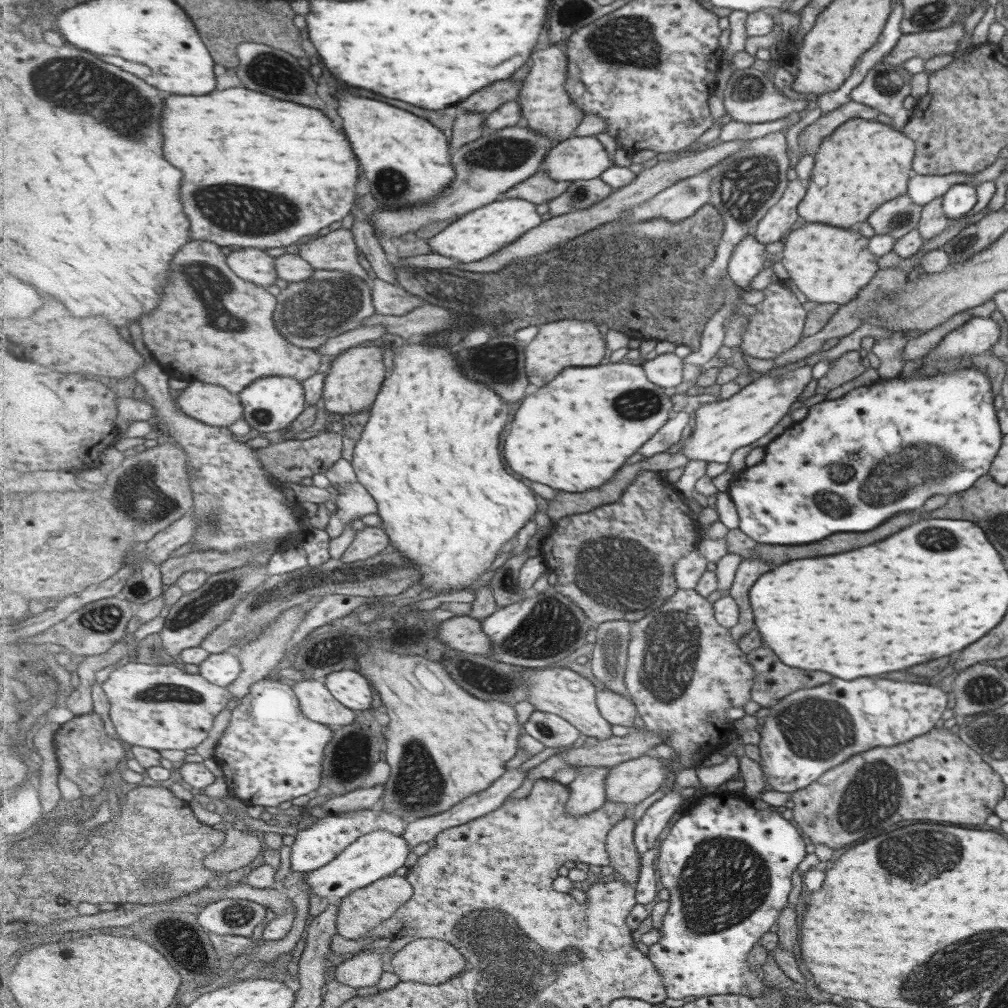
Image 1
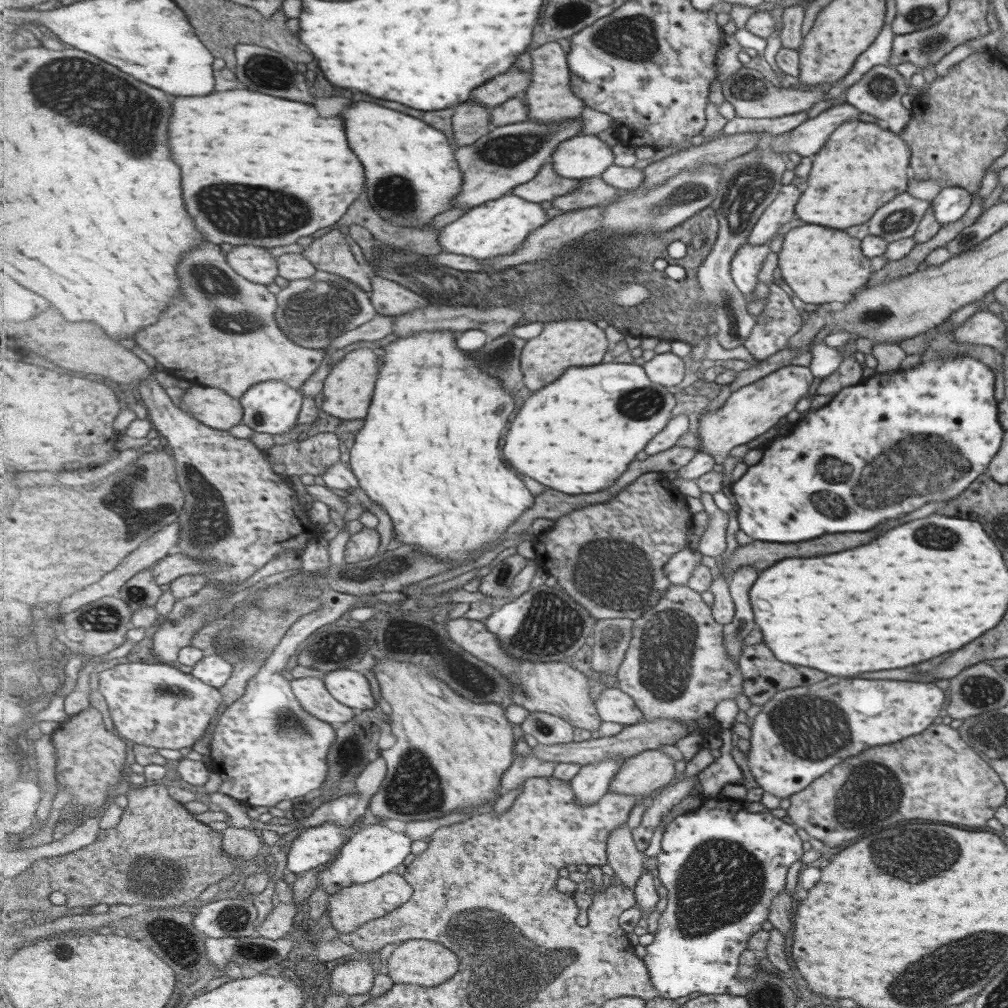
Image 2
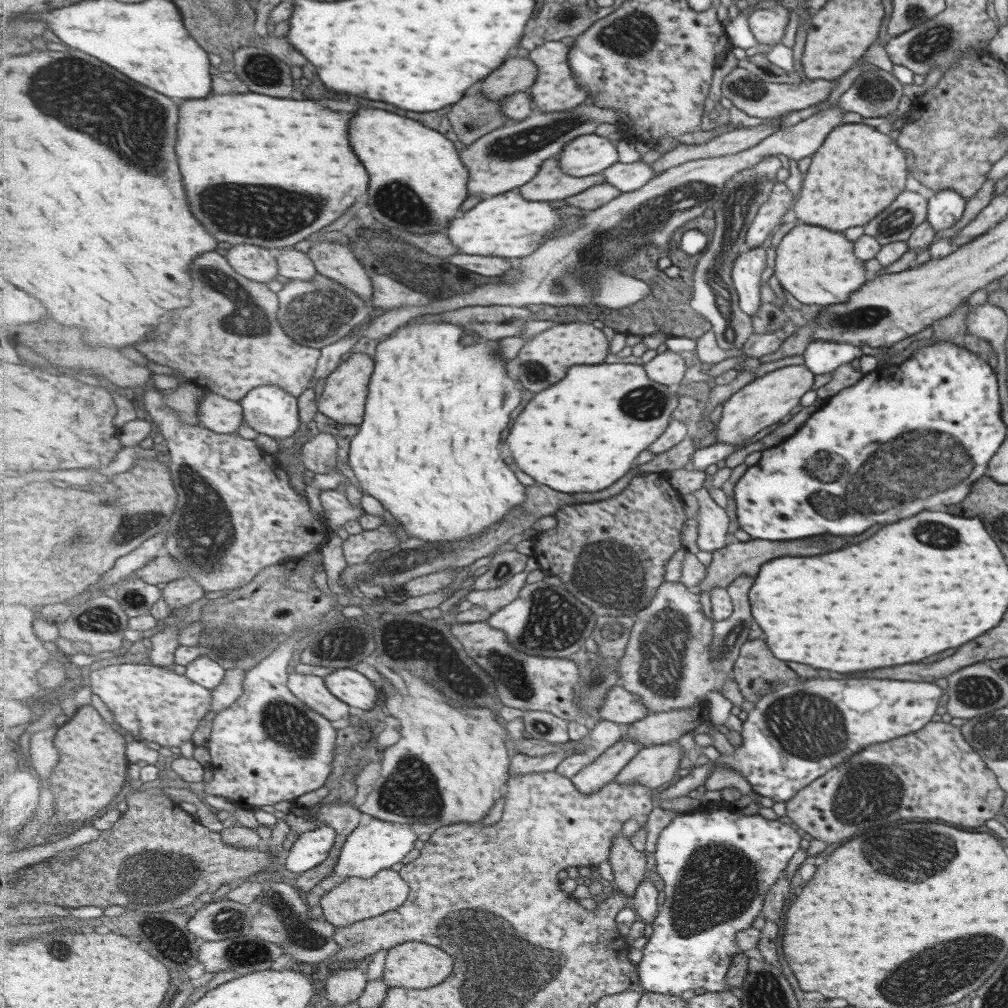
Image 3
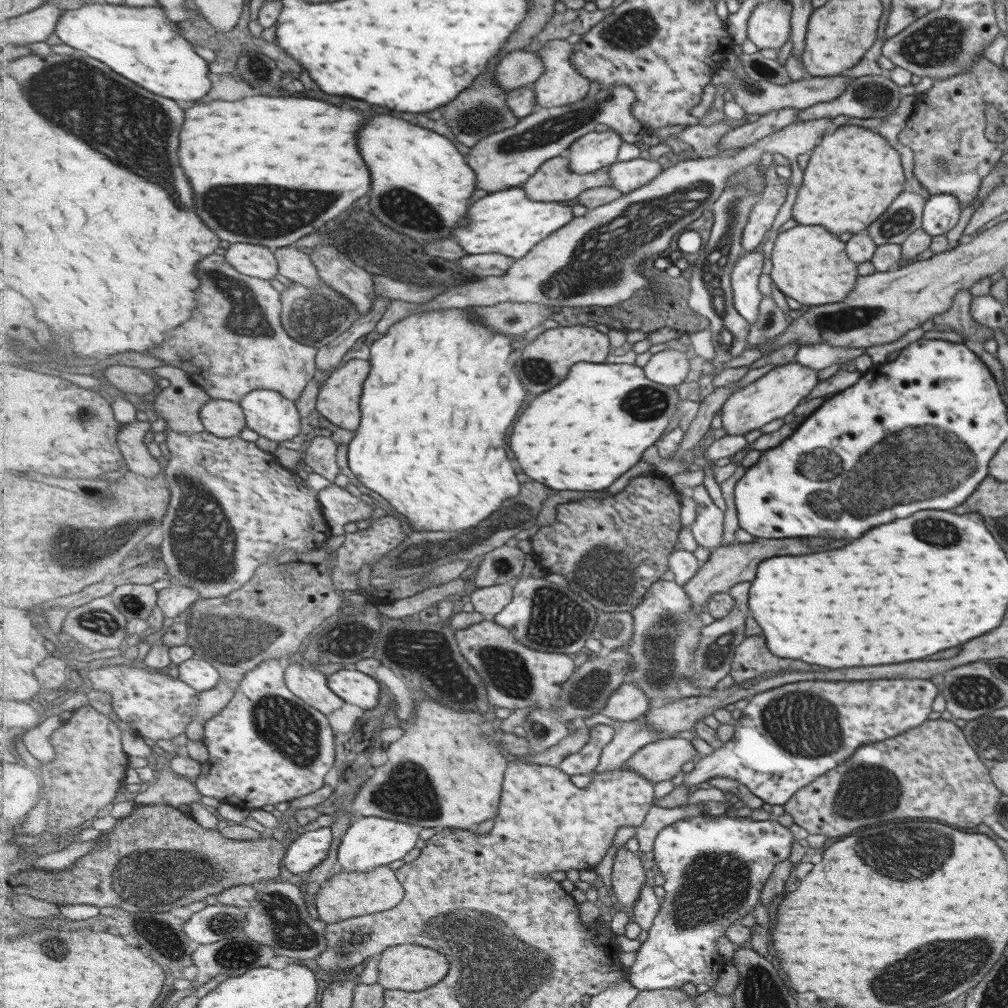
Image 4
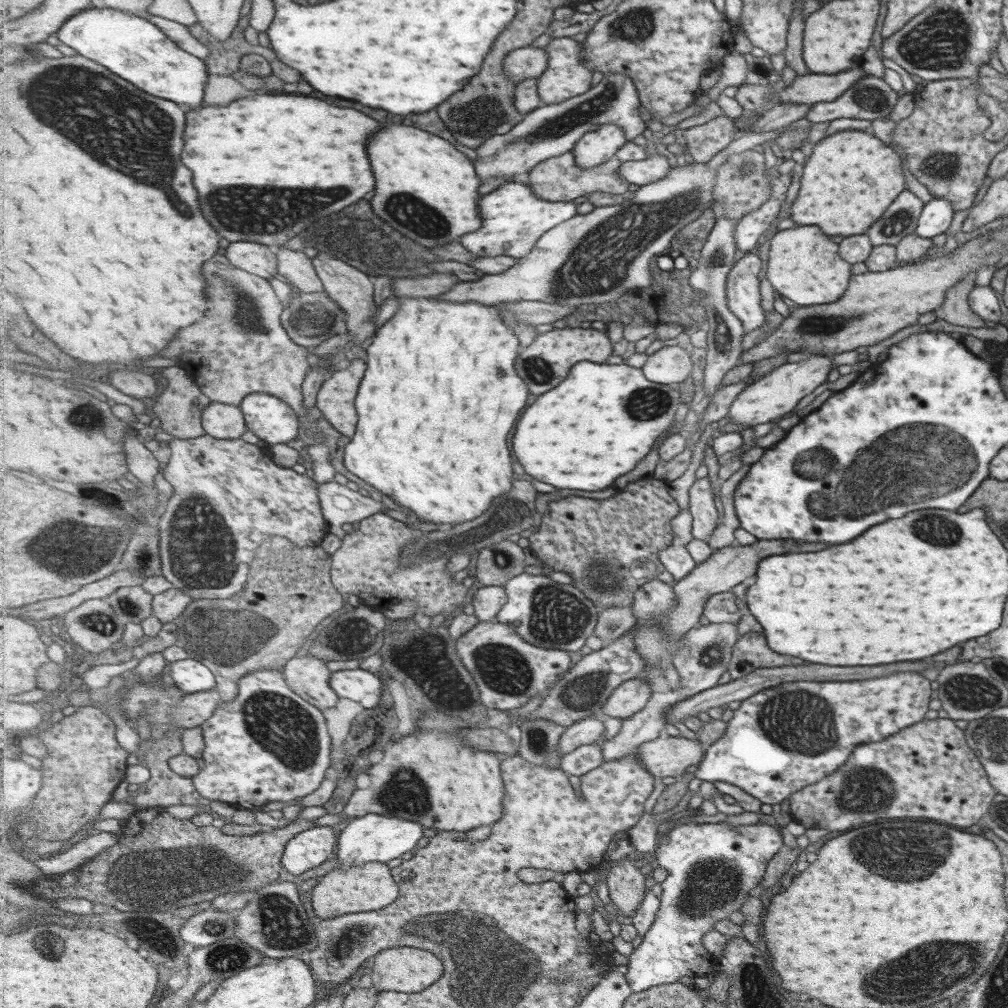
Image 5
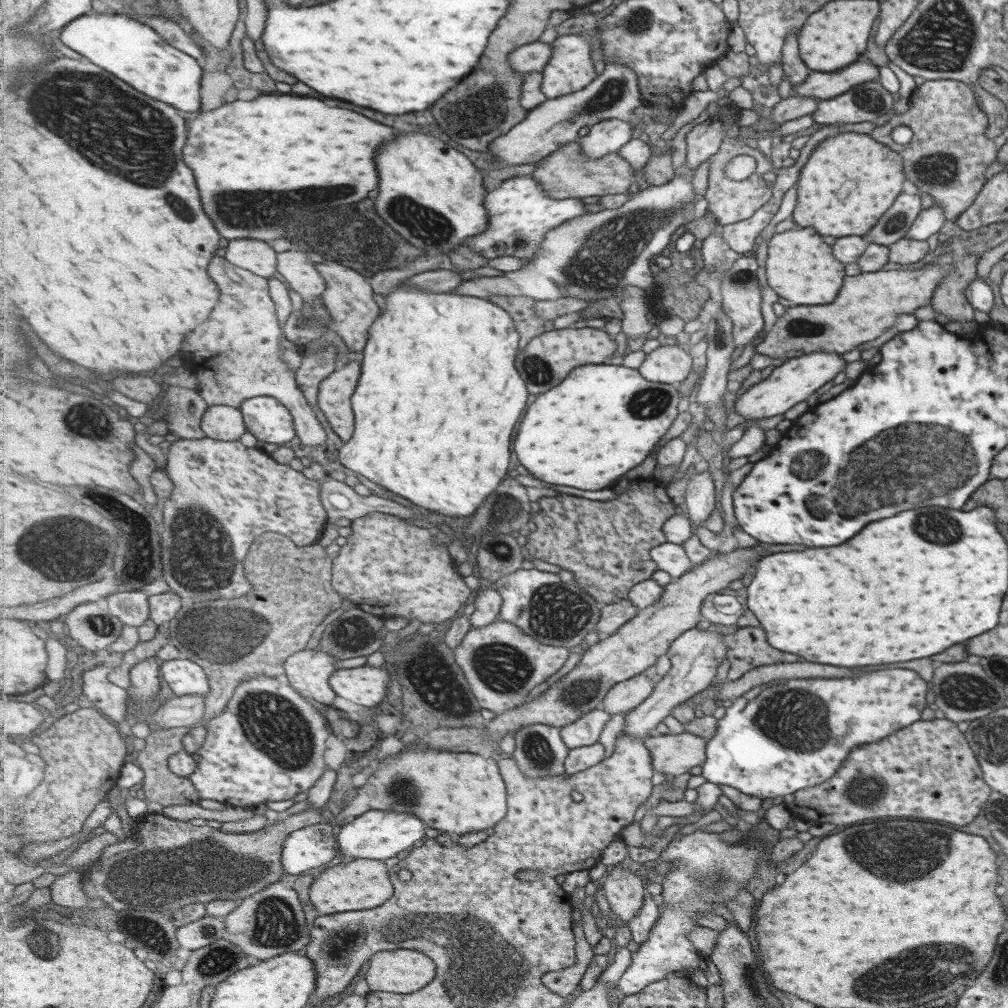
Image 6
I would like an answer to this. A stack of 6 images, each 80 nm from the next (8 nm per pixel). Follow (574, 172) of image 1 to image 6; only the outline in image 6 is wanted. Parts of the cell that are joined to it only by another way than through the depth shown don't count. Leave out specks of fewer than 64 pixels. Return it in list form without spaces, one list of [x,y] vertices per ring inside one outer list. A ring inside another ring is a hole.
[[[608,118],[607,120],[599,121],[590,127],[589,132],[580,138],[582,152],[588,158],[603,158],[613,152],[618,152],[625,146],[631,138],[633,138],[633,127],[626,120],[618,118]]]

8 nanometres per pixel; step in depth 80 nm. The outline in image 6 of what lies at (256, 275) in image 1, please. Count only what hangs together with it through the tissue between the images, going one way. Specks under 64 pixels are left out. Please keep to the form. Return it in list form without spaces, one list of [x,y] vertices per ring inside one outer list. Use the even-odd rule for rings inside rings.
[[[231,240],[222,253],[233,264],[262,278],[269,279],[278,272],[278,253],[273,250],[273,245],[265,240]]]

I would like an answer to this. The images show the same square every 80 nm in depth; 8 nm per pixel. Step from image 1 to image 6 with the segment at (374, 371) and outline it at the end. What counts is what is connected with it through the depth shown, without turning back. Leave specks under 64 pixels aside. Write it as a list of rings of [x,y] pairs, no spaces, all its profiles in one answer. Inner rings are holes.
[[[351,361],[322,381],[318,406],[326,415],[333,430],[345,441],[355,431],[353,398],[362,378],[362,361]]]

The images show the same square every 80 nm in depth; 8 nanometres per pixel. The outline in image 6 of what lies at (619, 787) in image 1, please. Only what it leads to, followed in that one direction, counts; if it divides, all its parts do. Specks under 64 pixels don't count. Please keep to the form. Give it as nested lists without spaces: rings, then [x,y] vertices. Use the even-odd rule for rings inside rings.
[[[687,732],[666,735],[659,735],[657,737],[647,737],[645,742],[648,749],[651,751],[651,757],[653,757],[654,770],[667,778],[673,778],[678,775],[688,773],[693,766],[701,766],[706,761],[706,743],[703,737],[699,737]]]

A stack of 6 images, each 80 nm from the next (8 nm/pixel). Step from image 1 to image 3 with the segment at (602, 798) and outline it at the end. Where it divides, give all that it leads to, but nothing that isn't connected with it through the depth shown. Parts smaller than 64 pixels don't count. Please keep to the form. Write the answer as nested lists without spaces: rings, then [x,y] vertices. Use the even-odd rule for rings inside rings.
[[[623,736],[619,742],[608,748],[599,759],[593,761],[593,764],[585,766],[571,780],[581,793],[593,795],[601,791],[608,783],[615,782],[617,776],[642,748],[645,746],[642,746],[640,742]]]

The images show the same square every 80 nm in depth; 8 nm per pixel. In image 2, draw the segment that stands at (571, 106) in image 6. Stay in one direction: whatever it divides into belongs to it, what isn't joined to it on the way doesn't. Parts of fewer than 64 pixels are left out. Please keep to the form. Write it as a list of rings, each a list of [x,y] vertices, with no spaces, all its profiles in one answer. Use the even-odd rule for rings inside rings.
[[[581,118],[564,122],[538,122],[530,120],[496,127],[469,146],[457,148],[456,159],[463,171],[463,184],[460,194],[454,198],[454,206],[465,208],[481,206],[491,200],[499,200],[512,192],[512,189],[534,179],[544,165],[549,162],[555,149],[571,137],[581,133]]]

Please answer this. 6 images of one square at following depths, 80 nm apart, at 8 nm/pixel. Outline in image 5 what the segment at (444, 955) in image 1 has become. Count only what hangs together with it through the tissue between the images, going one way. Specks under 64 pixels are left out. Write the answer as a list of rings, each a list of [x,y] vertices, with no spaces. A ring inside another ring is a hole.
[[[390,948],[381,951],[376,957],[373,965],[374,987],[380,991],[397,991],[406,993],[418,993],[425,991],[432,984],[438,982],[446,970],[441,957],[435,956],[422,948]]]

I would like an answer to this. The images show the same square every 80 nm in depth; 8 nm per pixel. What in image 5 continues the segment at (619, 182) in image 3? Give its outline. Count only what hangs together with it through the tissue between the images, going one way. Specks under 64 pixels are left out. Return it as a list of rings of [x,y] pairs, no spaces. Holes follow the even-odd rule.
[[[653,152],[645,160],[624,162],[618,175],[634,187],[640,187],[661,180],[669,169],[667,158]]]

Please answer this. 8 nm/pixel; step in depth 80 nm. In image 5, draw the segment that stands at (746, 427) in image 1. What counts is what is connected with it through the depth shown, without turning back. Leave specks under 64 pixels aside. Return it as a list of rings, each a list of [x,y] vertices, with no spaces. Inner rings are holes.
[[[809,357],[809,359],[795,363],[783,363],[742,389],[731,402],[724,421],[745,425],[749,428],[771,423],[783,414],[791,412],[793,406],[801,400],[801,396],[807,396],[809,392],[821,386],[825,382],[829,370],[831,370],[829,358]]]

